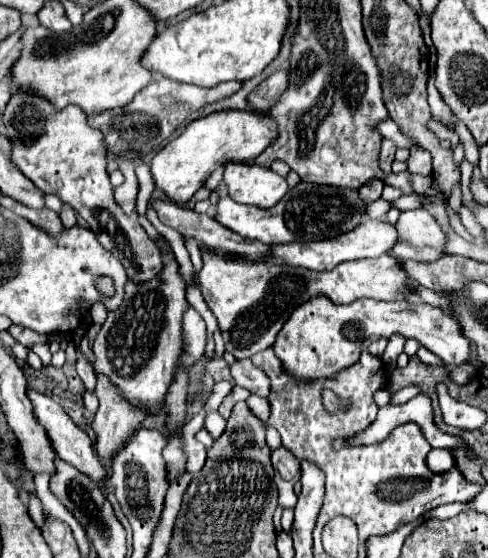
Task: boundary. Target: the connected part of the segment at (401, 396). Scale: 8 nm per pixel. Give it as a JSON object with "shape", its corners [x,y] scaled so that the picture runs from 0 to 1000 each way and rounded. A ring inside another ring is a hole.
{"shape":[[[840,688],[840,692],[824,695],[820,703],[811,703],[811,710],[807,710],[807,720],[803,720],[803,724],[836,720],[836,717],[844,717],[844,713],[848,713],[848,710],[857,710],[857,706],[861,706],[861,695],[857,695],[852,688]]]}

